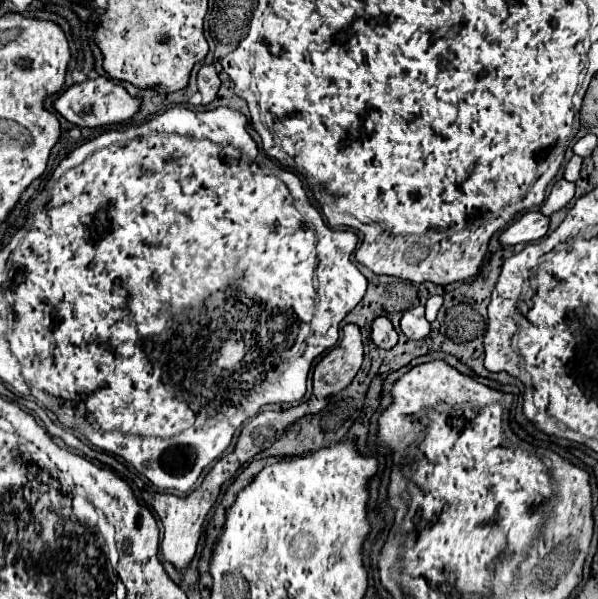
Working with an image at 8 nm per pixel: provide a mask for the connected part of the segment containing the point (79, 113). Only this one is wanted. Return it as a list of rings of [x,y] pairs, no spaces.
[[[97,77],[97,79],[87,79],[79,85],[71,85],[67,91],[63,91],[55,101],[53,107],[59,115],[63,115],[69,123],[77,127],[103,127],[111,123],[121,123],[131,119],[137,109],[139,109],[139,99],[131,97],[119,83],[109,81],[107,77]]]

